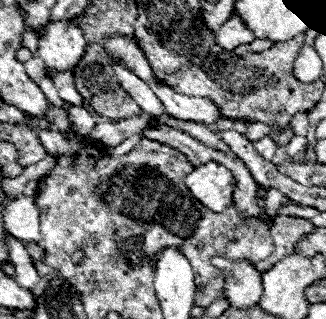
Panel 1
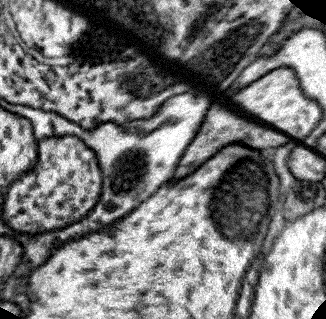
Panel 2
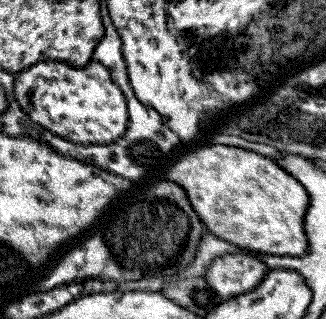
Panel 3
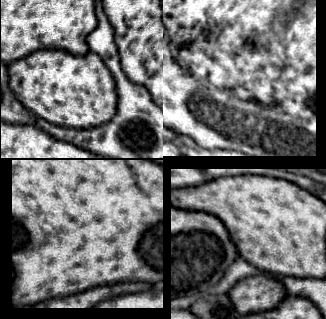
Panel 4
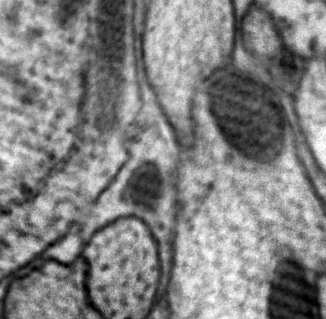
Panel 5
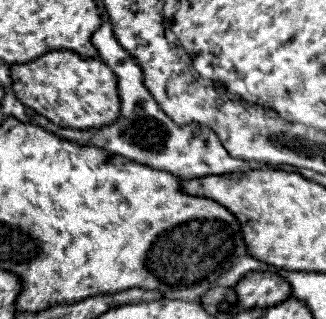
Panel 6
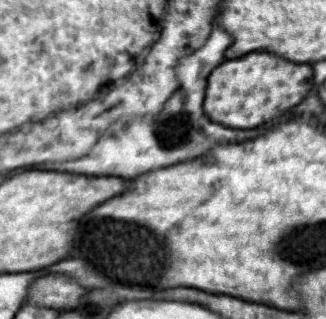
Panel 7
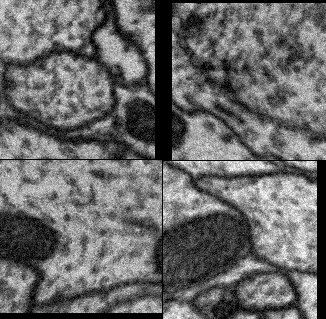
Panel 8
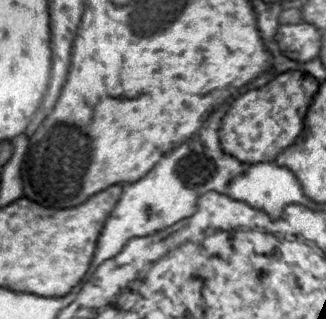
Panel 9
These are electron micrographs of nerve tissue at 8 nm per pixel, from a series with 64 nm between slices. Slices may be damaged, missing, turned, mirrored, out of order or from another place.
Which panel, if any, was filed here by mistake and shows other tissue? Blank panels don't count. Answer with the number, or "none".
1

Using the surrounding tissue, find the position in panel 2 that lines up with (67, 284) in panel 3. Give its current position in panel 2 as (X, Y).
(239, 293)

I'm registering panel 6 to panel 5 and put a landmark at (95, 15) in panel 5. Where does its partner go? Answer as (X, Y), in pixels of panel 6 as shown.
(321, 134)

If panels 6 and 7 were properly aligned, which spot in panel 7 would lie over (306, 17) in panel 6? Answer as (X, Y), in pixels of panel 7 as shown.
(19, 17)

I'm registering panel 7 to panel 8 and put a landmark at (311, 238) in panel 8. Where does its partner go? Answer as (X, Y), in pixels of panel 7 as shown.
(6, 239)

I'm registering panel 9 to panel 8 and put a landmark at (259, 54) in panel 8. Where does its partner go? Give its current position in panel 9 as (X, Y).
(208, 290)

